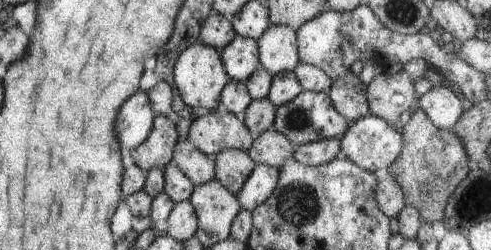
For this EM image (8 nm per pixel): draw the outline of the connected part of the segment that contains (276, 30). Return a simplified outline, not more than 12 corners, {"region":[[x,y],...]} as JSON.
{"region":[[271,24],[257,40],[272,77],[300,63],[295,28]]}

